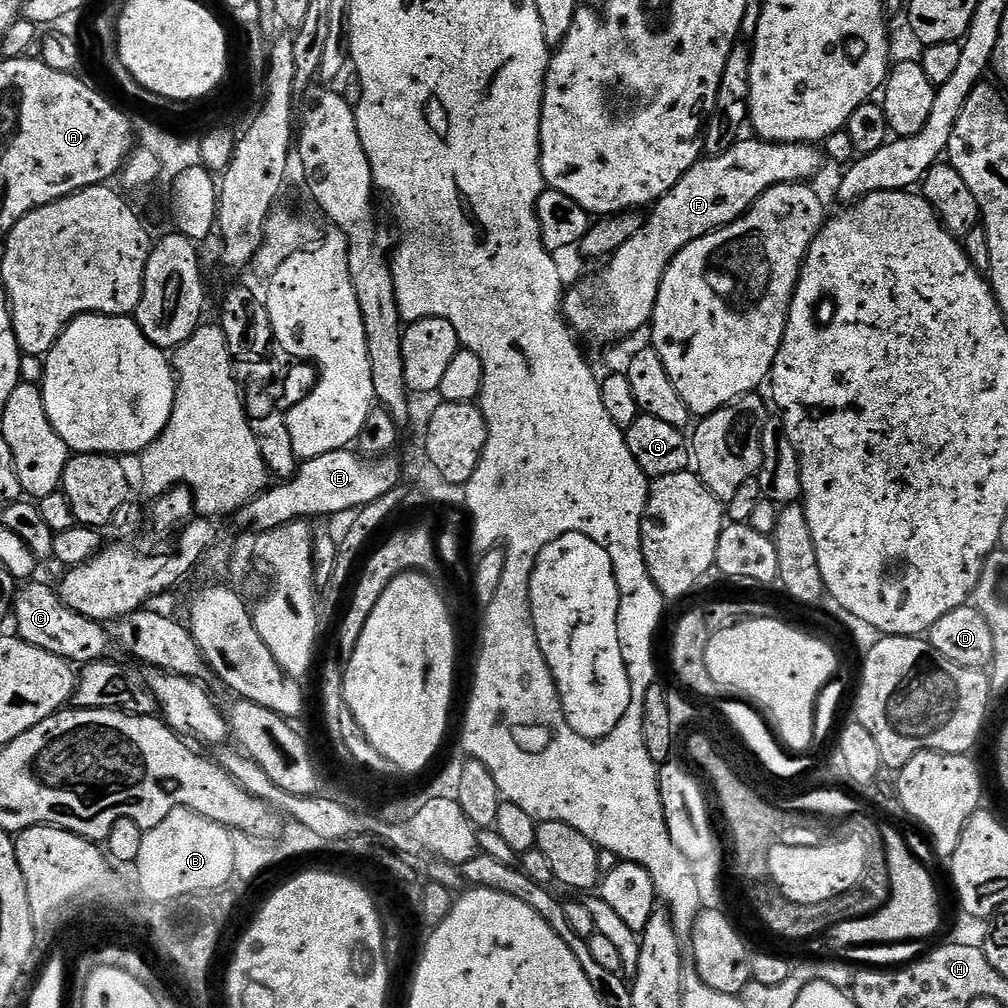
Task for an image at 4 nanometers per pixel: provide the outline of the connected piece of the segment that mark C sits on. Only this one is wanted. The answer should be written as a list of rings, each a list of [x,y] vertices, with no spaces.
[[[24,582],[17,587],[12,602],[11,619],[16,619],[15,635],[25,640],[38,650],[58,654],[58,658],[68,661],[73,666],[93,664],[109,655],[108,647],[113,647],[113,637],[101,621],[80,616],[70,606],[64,604],[59,591],[48,584]]]

